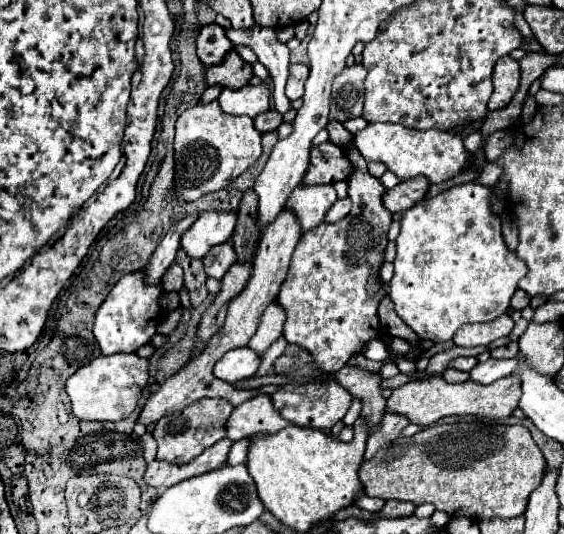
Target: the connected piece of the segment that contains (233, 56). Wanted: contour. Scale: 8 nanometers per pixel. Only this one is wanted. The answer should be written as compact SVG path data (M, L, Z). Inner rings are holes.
M228 51L224 61L206 69L206 85L220 85L228 89L244 87L252 77L252 69L244 63L236 51Z

